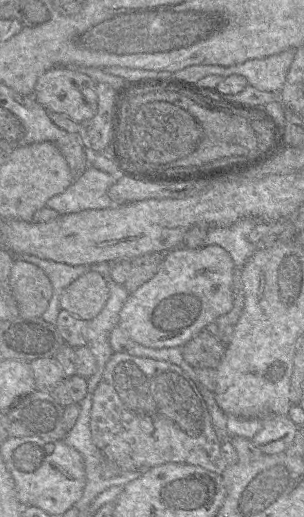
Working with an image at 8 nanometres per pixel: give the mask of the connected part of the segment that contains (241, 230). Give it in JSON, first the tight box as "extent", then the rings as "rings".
{"extent":[205,218,258,268],"rings":[[[243,218],[226,227],[211,226],[205,246],[222,247],[230,254],[235,266],[242,268],[257,250],[249,240],[249,234],[258,222],[254,218]]]}

